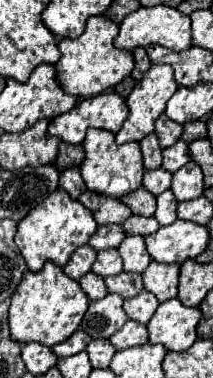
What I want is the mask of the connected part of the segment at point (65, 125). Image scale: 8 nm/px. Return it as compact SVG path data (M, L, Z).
M100 93L96 97L82 99L74 109L54 117L48 125L48 135L62 139L64 143L82 143L90 127L118 133L128 117L124 97L118 93Z

